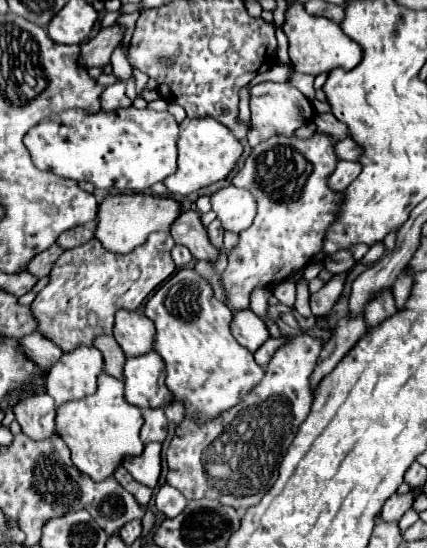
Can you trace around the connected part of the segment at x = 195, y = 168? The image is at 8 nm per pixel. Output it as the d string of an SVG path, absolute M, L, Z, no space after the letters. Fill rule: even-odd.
M185 118L179 124L177 148L179 148L177 172L163 180L165 188L171 194L191 194L191 192L197 192L199 188L205 188L213 182L223 180L235 168L243 152L241 142L213 118L199 118L199 120Z

